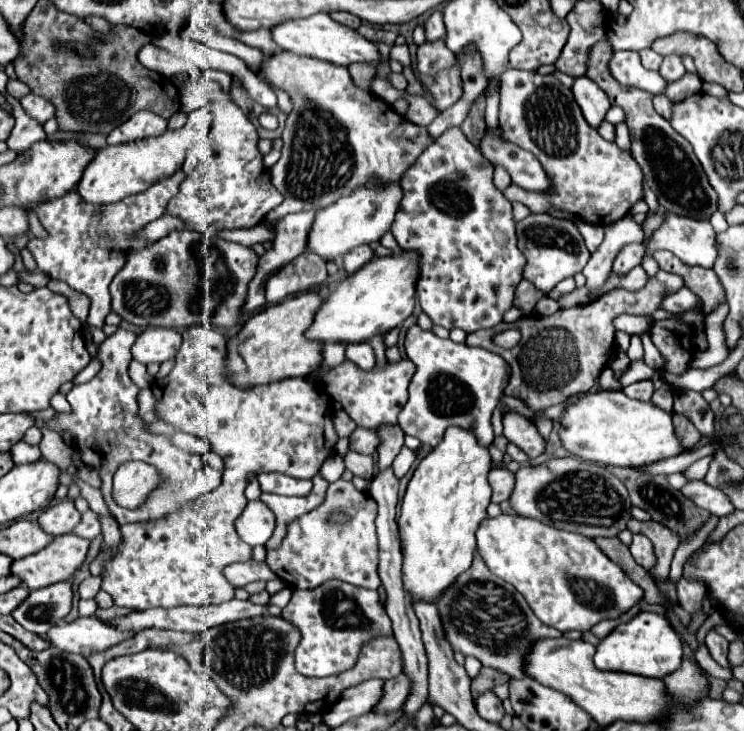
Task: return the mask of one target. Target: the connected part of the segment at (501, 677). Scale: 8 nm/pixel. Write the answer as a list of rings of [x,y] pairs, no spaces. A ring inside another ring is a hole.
[[[483,667],[481,673],[471,683],[471,695],[473,695],[473,699],[477,699],[481,693],[491,691],[495,685],[507,683],[507,681],[509,681],[509,675],[507,673],[497,671],[497,669],[491,669],[491,667]]]

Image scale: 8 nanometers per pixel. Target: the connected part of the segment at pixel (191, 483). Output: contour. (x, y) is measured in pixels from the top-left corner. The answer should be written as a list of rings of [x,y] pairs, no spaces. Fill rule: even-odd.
[[[119,329],[115,335],[107,337],[99,349],[99,361],[103,363],[101,373],[97,373],[97,377],[93,377],[87,383],[75,385],[67,393],[67,401],[71,405],[69,413],[55,413],[53,419],[45,421],[45,425],[55,433],[59,435],[69,433],[81,453],[81,461],[87,467],[93,467],[99,471],[103,499],[111,511],[111,517],[119,525],[167,517],[179,511],[189,501],[195,501],[201,495],[217,489],[221,483],[221,471],[211,469],[209,463],[201,455],[187,453],[175,447],[167,435],[151,433],[147,429],[147,423],[139,417],[137,395],[141,389],[131,381],[127,373],[129,363],[133,359],[131,345],[135,343],[135,337],[137,337],[135,333],[125,331],[125,329]],[[133,459],[153,465],[163,479],[159,487],[149,493],[143,505],[139,505],[137,509],[125,509],[117,505],[115,499],[111,499],[111,483],[113,483],[111,479],[121,463],[133,461]]]

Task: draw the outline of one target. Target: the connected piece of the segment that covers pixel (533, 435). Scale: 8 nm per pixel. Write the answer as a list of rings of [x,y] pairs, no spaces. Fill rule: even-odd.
[[[517,413],[505,415],[503,417],[503,435],[507,437],[507,441],[511,441],[519,449],[523,449],[531,459],[539,457],[545,451],[545,441],[539,435],[537,427],[523,415],[517,415]]]

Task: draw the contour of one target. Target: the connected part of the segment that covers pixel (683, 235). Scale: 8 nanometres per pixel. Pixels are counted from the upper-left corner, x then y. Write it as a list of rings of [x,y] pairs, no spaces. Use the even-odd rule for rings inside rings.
[[[659,209],[659,213],[663,213],[663,223],[653,231],[646,255],[653,256],[654,251],[658,249],[667,250],[675,253],[687,265],[699,265],[705,269],[713,269],[715,259],[717,259],[717,235],[715,235],[711,223],[691,219],[691,217],[681,217],[681,215],[669,213],[665,209]]]

